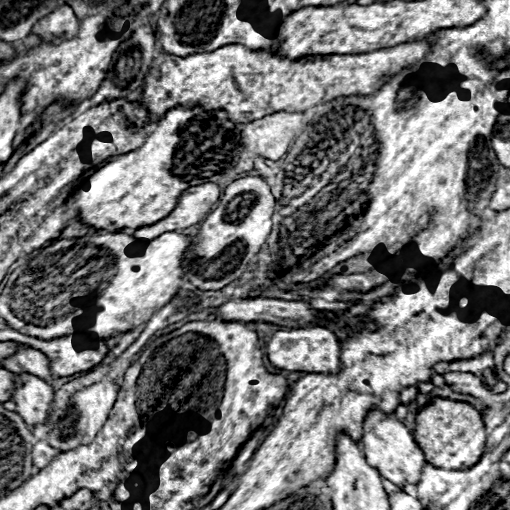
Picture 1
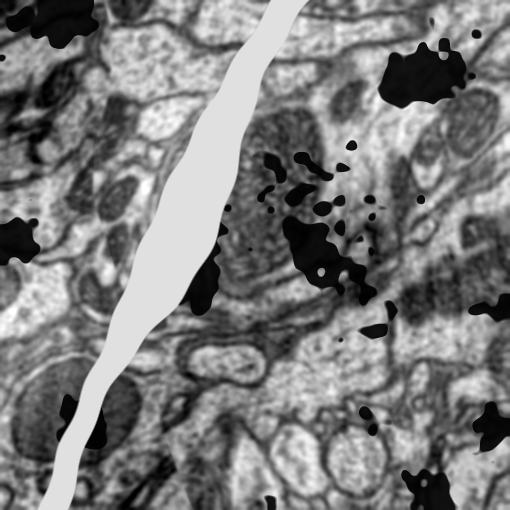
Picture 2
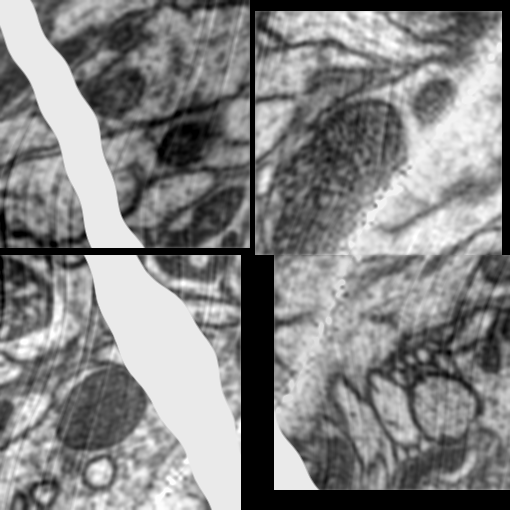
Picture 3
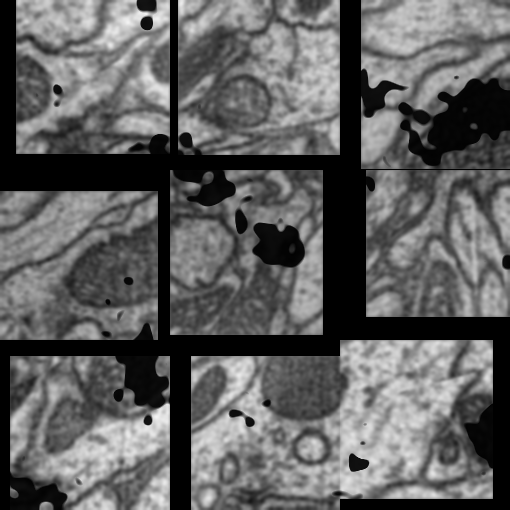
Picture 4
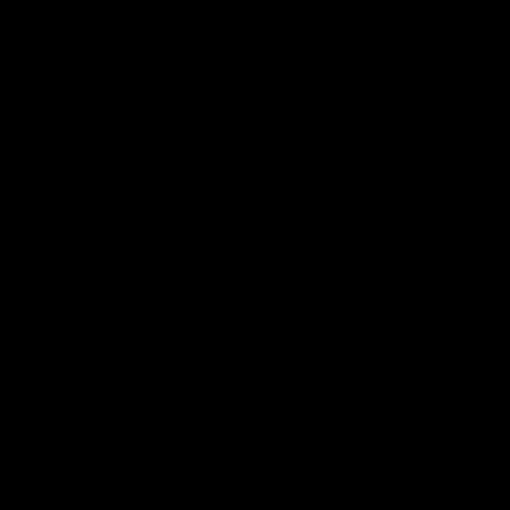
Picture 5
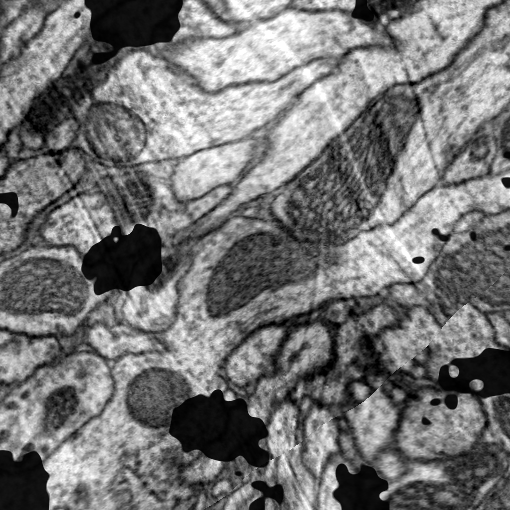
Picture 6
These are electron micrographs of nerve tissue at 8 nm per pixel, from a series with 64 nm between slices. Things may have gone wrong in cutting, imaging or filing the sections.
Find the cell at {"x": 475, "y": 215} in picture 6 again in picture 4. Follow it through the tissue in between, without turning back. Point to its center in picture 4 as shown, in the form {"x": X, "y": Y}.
{"x": 114, "y": 217}

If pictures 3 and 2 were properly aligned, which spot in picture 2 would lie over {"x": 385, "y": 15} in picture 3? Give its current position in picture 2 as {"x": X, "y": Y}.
{"x": 307, "y": 12}

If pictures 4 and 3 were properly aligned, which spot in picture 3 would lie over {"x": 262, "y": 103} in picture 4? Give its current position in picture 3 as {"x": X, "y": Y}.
{"x": 141, "y": 91}

